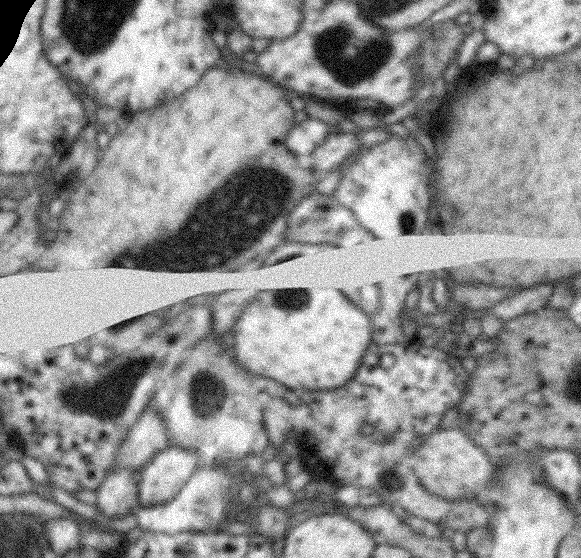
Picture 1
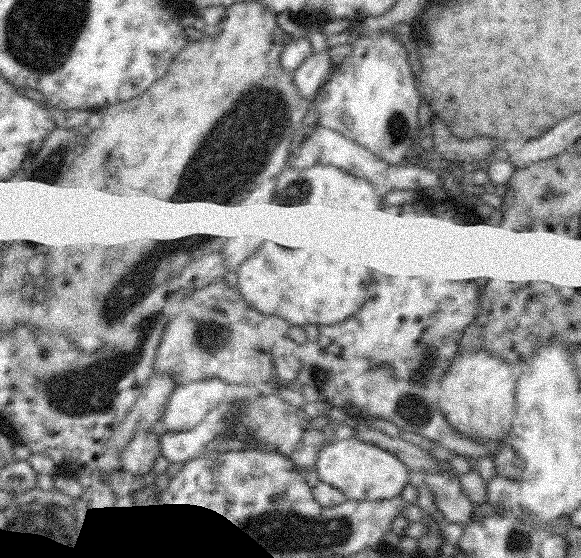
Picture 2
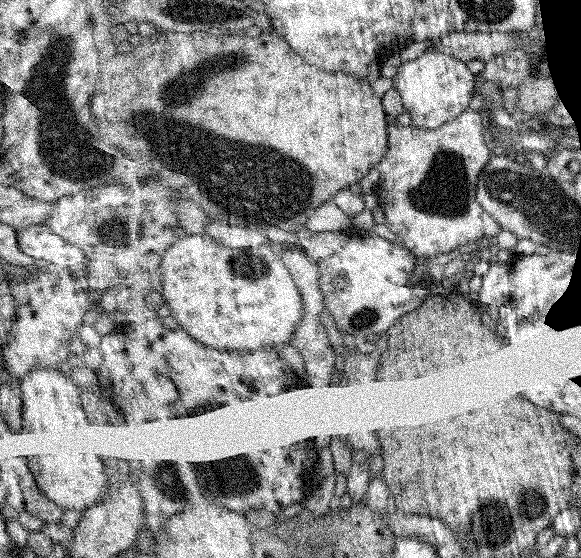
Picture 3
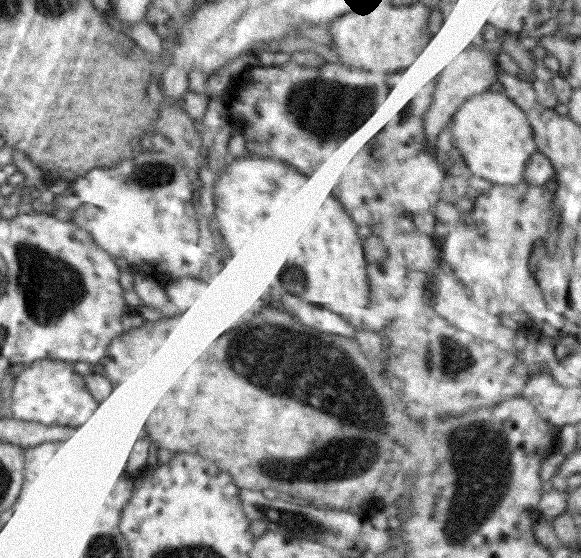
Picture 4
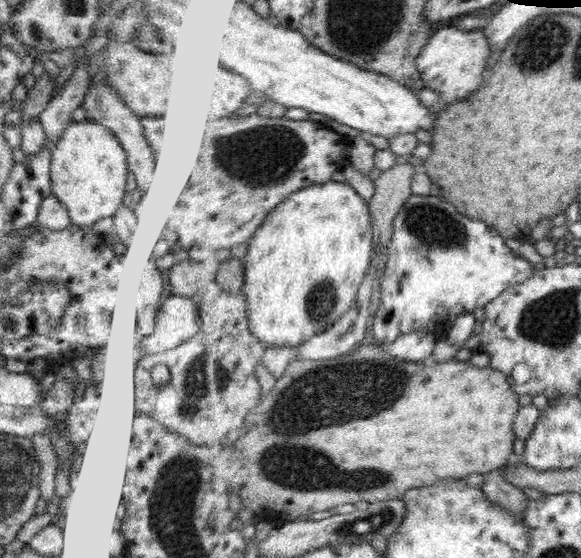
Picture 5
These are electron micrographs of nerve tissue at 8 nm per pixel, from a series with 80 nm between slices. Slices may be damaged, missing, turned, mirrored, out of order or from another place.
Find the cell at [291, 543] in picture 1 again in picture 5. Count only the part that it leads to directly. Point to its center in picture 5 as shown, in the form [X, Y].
[88, 174]

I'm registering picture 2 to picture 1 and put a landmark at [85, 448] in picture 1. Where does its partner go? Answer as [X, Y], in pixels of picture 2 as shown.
[90, 441]

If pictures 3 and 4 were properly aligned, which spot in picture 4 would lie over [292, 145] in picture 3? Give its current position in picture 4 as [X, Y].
[242, 388]

